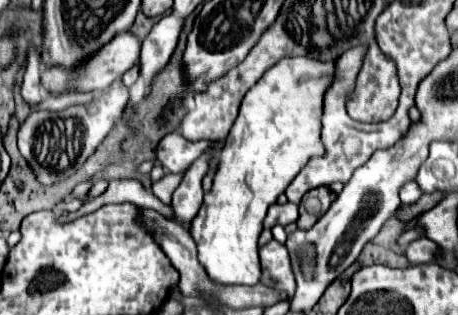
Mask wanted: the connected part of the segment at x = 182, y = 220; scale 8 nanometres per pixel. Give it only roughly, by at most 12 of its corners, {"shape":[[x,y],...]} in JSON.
{"shape":[[211,154],[195,160],[173,192],[173,222],[187,224],[203,200]]}

